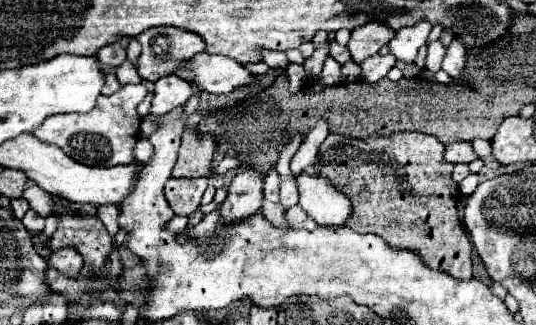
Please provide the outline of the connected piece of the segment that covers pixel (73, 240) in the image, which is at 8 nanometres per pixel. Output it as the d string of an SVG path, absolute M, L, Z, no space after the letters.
M60 194L54 196L58 200L64 200L66 204L58 202L52 208L52 214L60 218L58 228L50 240L52 250L74 248L82 254L84 262L94 272L100 272L104 268L104 262L108 260L108 254L114 250L114 240L108 236L104 224L98 218L82 214L80 210L72 208L72 204L64 196Z

